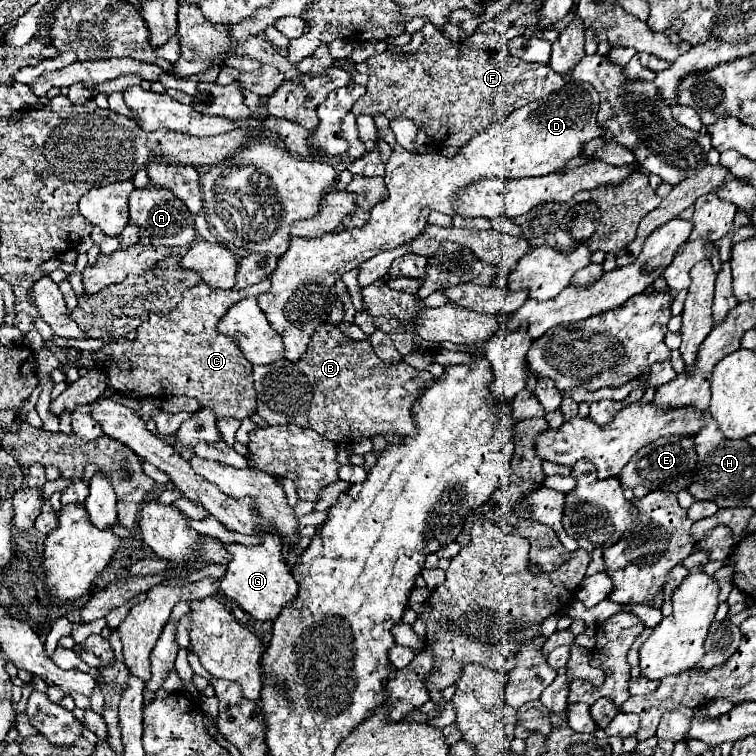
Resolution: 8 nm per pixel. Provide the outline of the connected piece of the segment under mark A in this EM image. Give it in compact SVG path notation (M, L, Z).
M146 187L146 189L134 189L130 195L130 221L140 227L140 243L142 245L182 245L190 247L194 243L196 231L194 231L194 217L190 211L172 195L172 191L166 191L164 187Z

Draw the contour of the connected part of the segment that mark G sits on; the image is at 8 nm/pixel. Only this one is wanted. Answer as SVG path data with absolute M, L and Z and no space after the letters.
M258 531L256 535L262 537L262 543L256 547L244 547L240 543L226 545L226 549L234 555L234 559L228 563L228 569L226 569L224 579L220 581L220 587L230 601L240 605L254 619L274 621L284 609L284 605L296 599L298 583L294 583L290 569L282 561L280 537L266 531Z

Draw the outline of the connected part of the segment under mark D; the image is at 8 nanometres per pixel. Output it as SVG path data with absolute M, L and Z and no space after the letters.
M570 81L560 91L516 109L504 123L494 123L490 129L476 135L454 159L446 159L440 153L408 153L397 143L389 120L382 114L375 115L377 132L392 148L384 177L390 197L374 205L370 221L360 229L326 233L310 241L294 237L288 251L278 259L278 265L270 275L270 289L256 297L272 329L276 329L276 333L282 337L284 357L290 361L304 357L312 333L318 325L328 321L334 307L336 279L340 279L346 271L360 267L360 263L368 261L370 257L416 239L416 235L420 235L420 231L426 227L426 209L454 215L452 195L474 179L550 175L552 171L560 171L568 159L578 157L582 149L584 155L590 157L608 139L608 133L604 135L604 129L596 123L598 109L600 99L594 87L590 83Z

